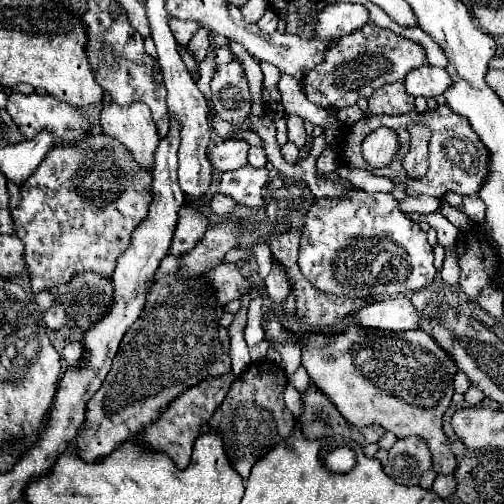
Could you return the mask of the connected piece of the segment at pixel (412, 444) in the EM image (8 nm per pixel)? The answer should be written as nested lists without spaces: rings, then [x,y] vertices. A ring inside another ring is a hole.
[[[421,437],[397,439],[389,449],[389,463],[385,473],[401,485],[419,485],[421,475],[431,469],[431,453]]]

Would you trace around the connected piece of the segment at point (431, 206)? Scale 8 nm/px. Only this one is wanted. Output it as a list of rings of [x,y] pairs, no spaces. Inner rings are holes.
[[[415,195],[415,197],[407,197],[401,201],[401,209],[407,209],[407,211],[415,211],[415,213],[431,213],[435,211],[435,203],[439,207],[439,199],[435,197],[429,197],[429,195]]]

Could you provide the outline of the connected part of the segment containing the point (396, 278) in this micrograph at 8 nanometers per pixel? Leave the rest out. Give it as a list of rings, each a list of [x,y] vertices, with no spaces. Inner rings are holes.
[[[349,189],[349,197],[341,197],[341,201],[321,199],[309,207],[301,233],[299,269],[319,291],[371,301],[375,297],[419,291],[427,287],[437,273],[433,267],[433,247],[419,223],[399,209],[399,201],[391,193],[369,193],[363,189]]]

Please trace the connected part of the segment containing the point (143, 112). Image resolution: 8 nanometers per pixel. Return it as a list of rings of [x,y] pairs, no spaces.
[[[115,101],[107,103],[99,115],[103,133],[117,137],[133,155],[143,169],[153,169],[153,153],[159,143],[151,111],[145,103],[117,105]]]

